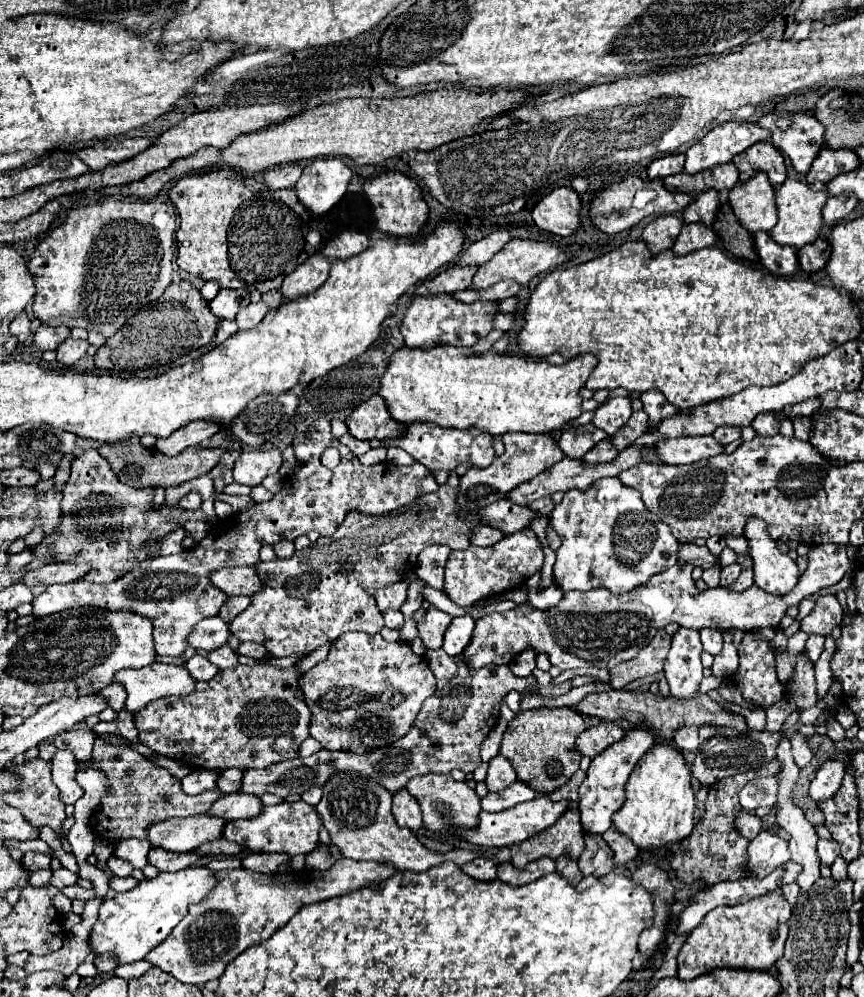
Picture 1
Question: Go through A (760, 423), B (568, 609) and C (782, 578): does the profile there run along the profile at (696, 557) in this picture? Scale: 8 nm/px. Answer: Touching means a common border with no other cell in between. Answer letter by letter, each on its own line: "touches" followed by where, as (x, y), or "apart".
A: apart
B: touches (687, 562)
C: apart

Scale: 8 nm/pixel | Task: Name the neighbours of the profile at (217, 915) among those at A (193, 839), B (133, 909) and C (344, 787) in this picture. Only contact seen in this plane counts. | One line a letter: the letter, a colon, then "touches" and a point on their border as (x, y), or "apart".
A: apart
B: touches (184, 916)
C: touches (372, 860)

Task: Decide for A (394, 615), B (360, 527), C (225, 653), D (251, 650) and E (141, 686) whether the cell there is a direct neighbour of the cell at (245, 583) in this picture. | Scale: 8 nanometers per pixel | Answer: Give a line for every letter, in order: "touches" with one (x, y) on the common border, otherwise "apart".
A: apart
B: touches (260, 579)
C: apart
D: apart
E: apart

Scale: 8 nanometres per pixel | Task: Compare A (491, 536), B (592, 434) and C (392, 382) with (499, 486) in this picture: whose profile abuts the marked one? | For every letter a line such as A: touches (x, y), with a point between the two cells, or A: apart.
A: apart
B: touches (561, 449)
C: touches (525, 432)

